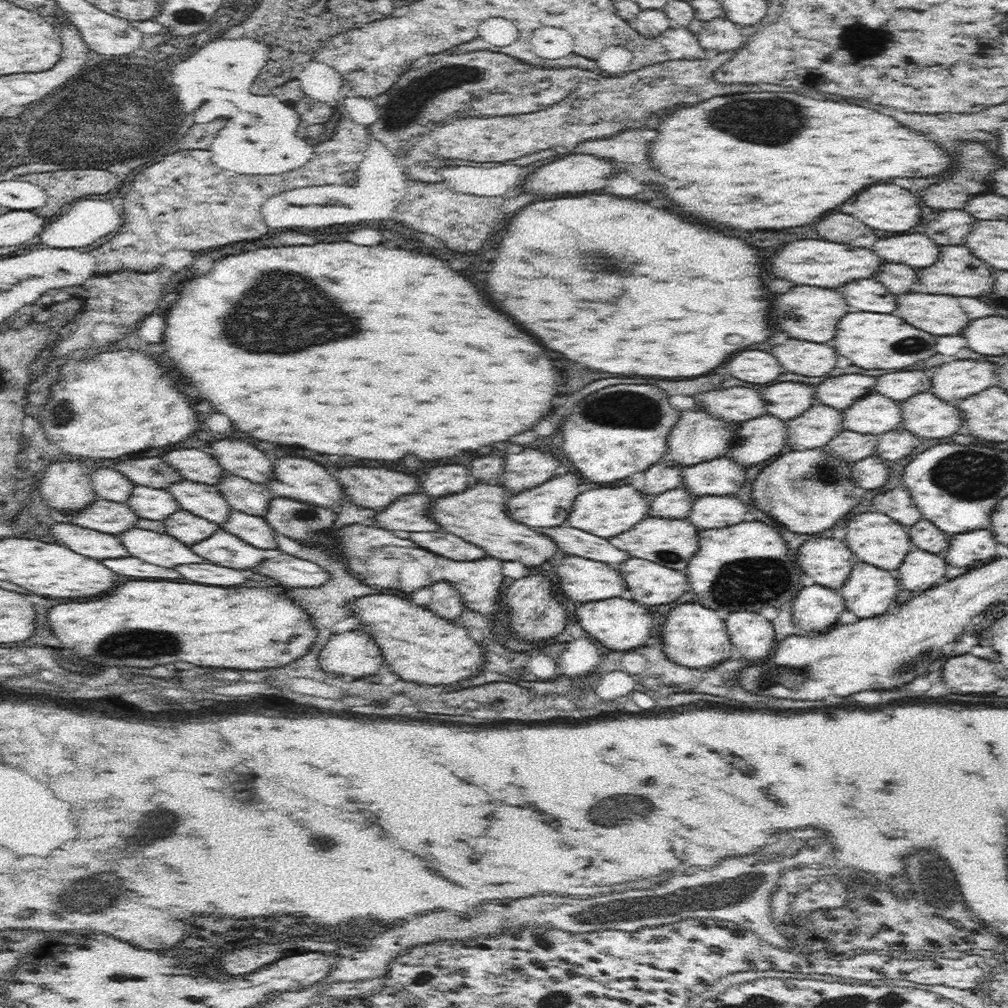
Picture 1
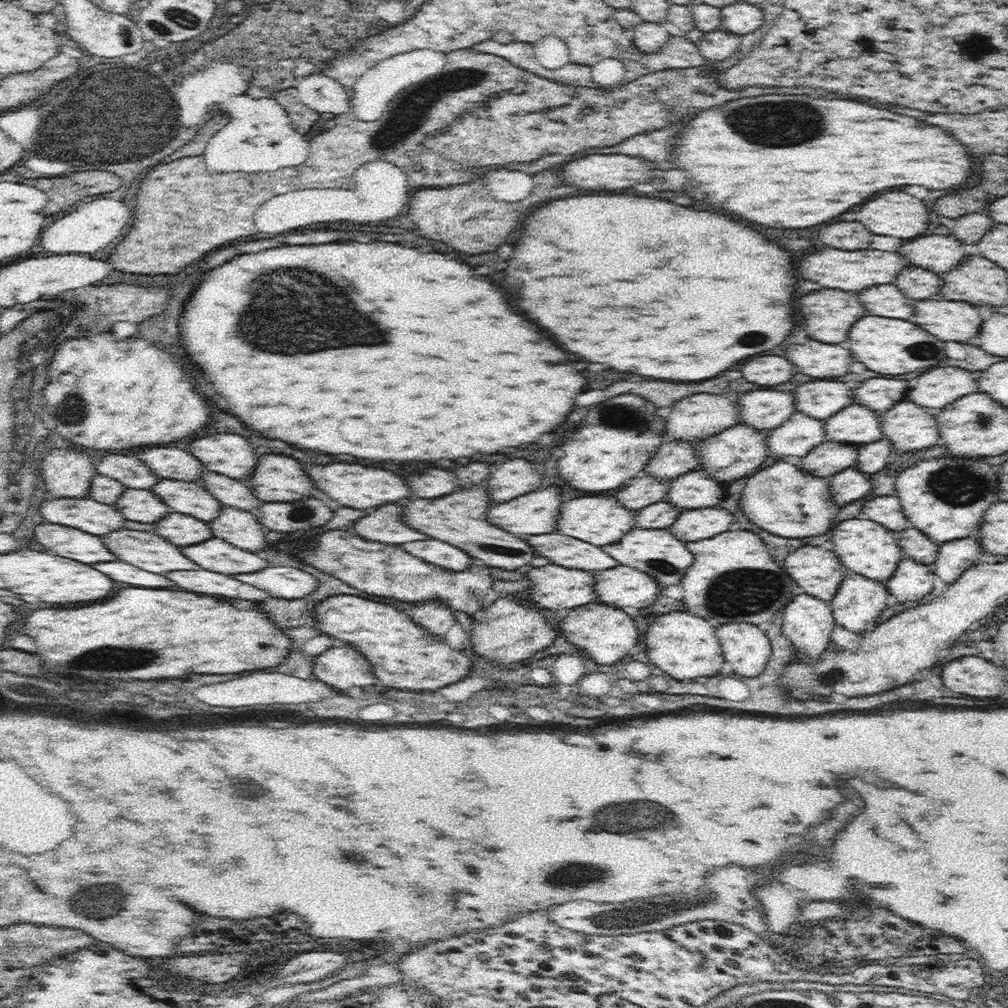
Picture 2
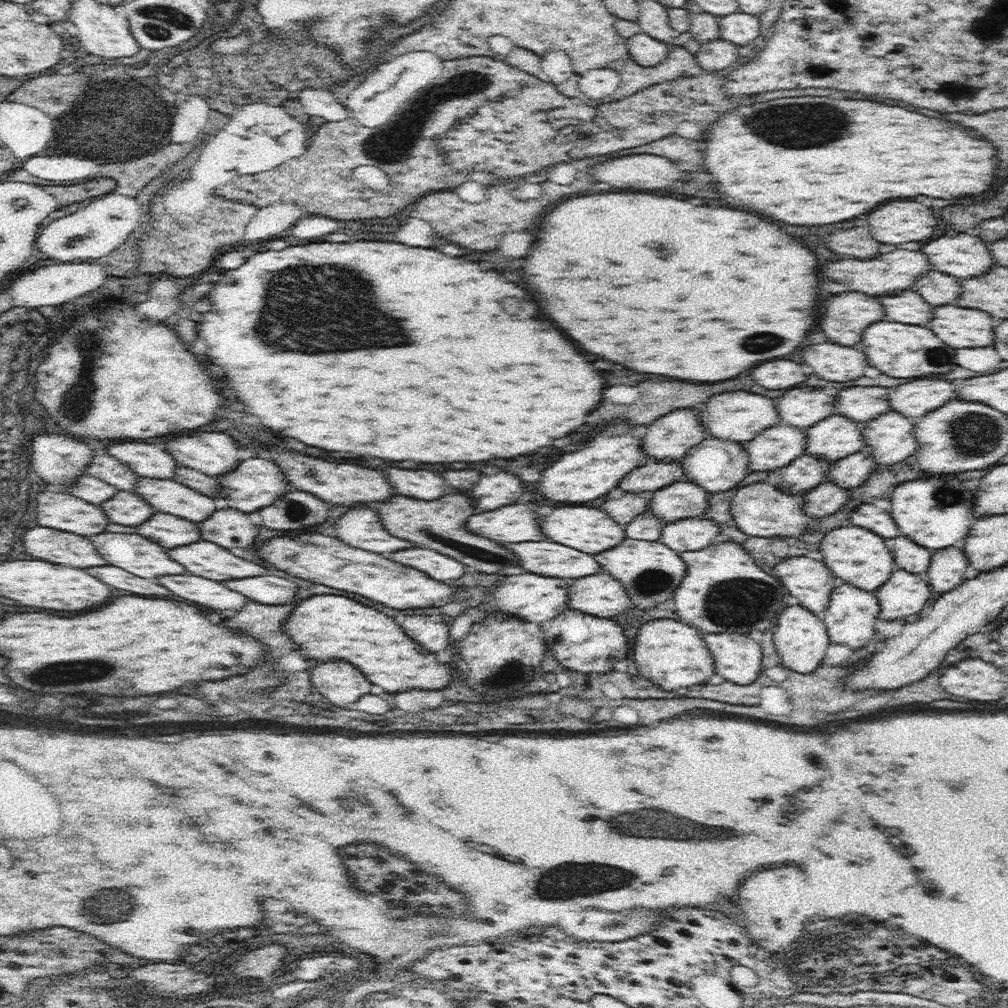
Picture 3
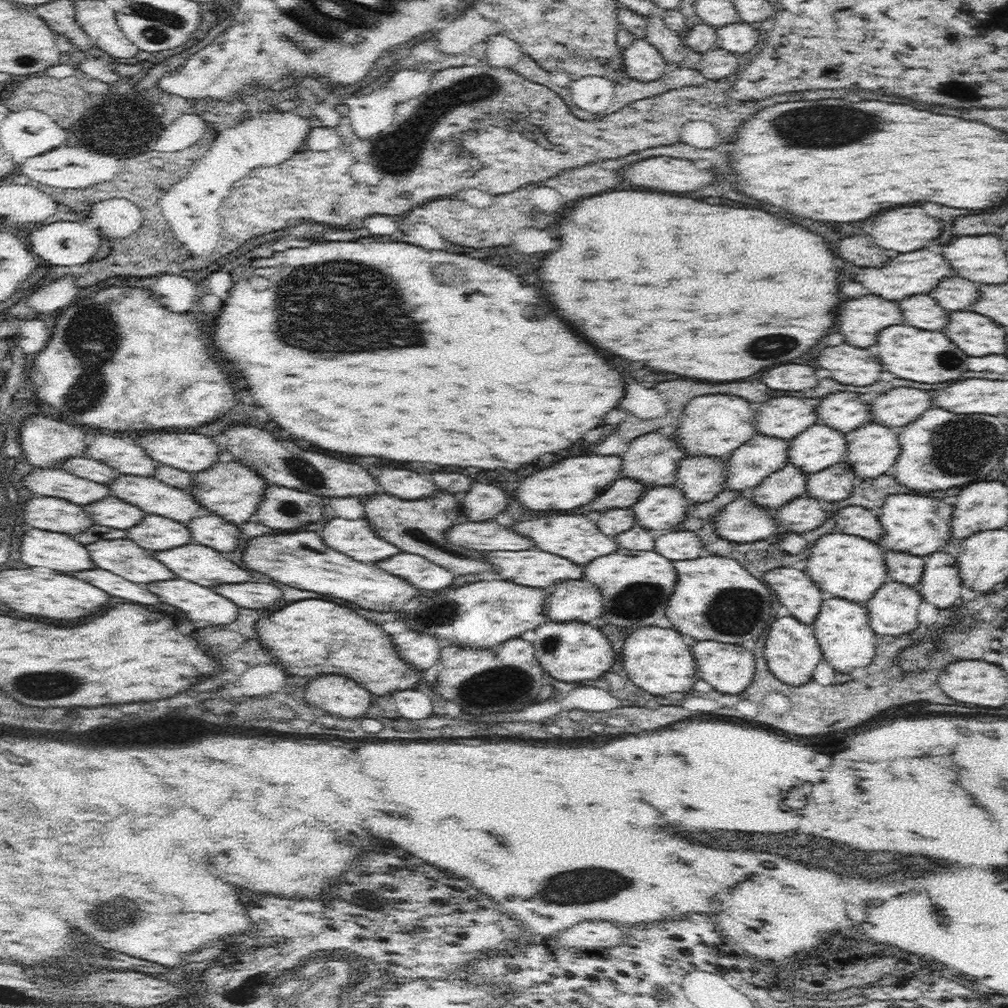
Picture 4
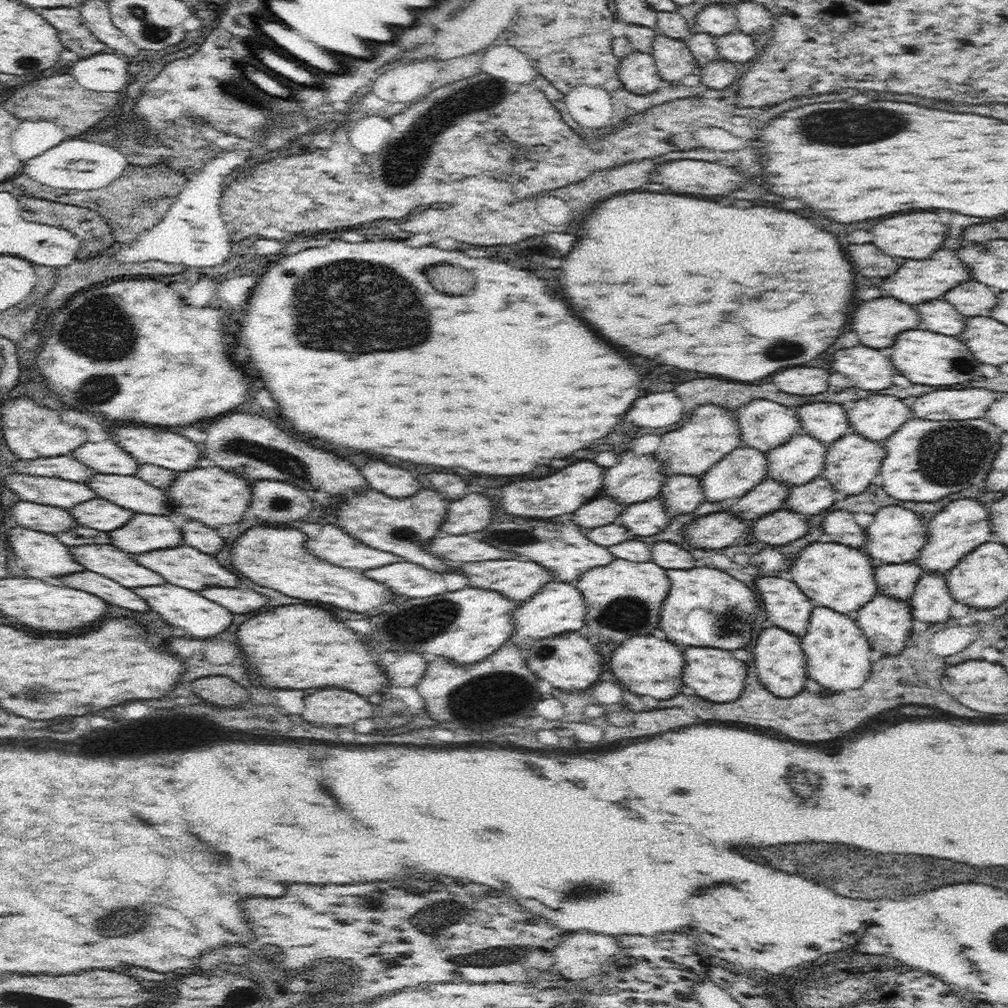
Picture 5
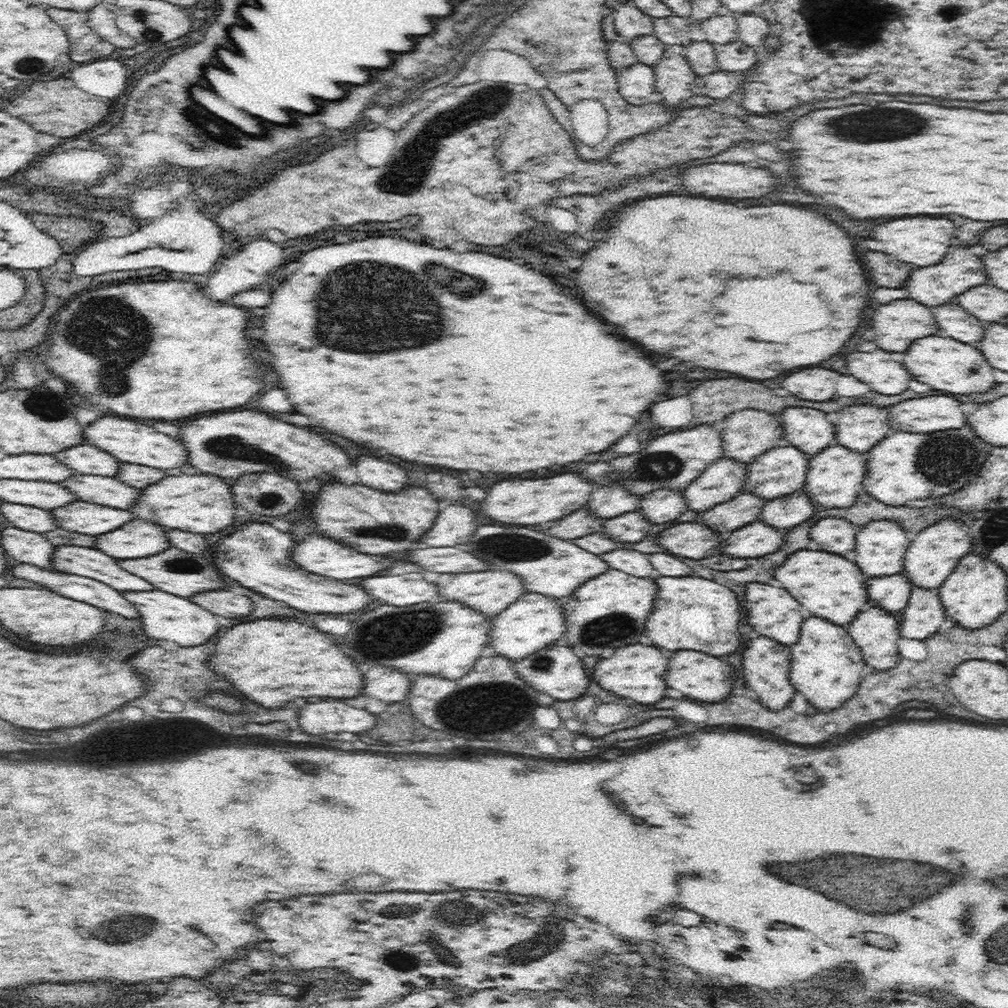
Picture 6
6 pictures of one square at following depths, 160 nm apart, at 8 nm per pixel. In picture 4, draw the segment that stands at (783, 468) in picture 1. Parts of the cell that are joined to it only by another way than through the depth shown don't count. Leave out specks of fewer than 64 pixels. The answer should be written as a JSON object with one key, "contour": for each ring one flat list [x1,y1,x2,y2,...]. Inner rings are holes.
{"contour":[[750,497,735,498,714,516,715,532,726,540,756,542,779,532,776,519,766,507,760,507]]}

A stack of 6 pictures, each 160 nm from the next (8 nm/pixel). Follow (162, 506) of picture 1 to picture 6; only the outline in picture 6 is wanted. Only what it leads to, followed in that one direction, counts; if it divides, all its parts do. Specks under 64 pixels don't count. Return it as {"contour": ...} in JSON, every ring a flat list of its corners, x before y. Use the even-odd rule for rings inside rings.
{"contour":[[76,500,72,504,56,508,54,518,60,528,98,536,124,526,126,522,134,518,134,514,130,510,118,510,118,508,108,508,108,506]]}

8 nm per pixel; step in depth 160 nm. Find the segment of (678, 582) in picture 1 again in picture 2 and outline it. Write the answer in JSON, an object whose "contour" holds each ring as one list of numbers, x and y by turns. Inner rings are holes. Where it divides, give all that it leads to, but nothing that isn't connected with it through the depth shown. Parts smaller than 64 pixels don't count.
{"contour":[[619,564,594,573,594,596,612,607,646,609,660,598,661,588,644,571]]}

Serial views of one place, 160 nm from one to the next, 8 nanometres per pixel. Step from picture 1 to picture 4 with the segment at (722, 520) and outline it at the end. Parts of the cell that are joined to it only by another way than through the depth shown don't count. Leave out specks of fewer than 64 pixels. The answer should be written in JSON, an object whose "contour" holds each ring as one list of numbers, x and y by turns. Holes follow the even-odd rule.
{"contour":[[668,530,655,534,653,549,659,555,674,562,698,558,704,548,698,534,688,530]]}

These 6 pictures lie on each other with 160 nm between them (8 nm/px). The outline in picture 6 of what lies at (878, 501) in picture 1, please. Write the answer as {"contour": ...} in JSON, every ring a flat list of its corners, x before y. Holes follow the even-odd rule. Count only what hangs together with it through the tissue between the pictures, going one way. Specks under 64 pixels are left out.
{"contour":[[828,517,810,529,810,540,818,542,820,550,844,556,855,548,856,530,844,518]]}

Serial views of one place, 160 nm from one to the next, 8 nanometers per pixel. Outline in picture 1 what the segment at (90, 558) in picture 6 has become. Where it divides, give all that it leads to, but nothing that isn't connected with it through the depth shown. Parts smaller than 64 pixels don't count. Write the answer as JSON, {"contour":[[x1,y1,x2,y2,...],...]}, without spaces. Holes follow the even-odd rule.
{"contour":[[132,528,122,532,118,537,130,556,138,556,140,560,146,560,150,564,174,568,178,564,198,562,198,556,186,544,172,538,170,534]]}

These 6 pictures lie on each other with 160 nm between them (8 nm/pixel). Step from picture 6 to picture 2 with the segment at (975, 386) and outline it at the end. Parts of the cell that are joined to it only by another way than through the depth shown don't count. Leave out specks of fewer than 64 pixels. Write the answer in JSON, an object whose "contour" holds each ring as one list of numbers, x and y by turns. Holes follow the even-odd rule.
{"contour":[[864,316,862,320,858,320,858,324,850,328,848,344,856,361,862,362,868,370,880,372,885,376,923,372,929,366,936,367,947,357,943,340,928,334,926,330,908,320,892,320,882,316]]}

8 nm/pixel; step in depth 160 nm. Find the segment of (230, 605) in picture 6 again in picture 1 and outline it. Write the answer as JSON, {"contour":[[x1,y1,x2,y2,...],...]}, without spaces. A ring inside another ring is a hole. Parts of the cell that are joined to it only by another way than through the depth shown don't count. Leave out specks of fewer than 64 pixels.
{"contour":[[283,556,280,559,267,559,255,568,253,573,276,578,280,584,288,589,296,587,319,587,328,582,330,573,326,569,303,558]]}

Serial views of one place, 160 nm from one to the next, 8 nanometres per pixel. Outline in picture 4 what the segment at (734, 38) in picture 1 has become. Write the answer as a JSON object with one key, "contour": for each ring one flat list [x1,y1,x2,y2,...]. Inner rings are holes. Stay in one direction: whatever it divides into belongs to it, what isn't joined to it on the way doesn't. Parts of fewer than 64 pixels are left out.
{"contour":[[716,47,701,54,700,68,702,76,710,81,718,81,724,78,733,78,741,66,738,64,736,53]]}

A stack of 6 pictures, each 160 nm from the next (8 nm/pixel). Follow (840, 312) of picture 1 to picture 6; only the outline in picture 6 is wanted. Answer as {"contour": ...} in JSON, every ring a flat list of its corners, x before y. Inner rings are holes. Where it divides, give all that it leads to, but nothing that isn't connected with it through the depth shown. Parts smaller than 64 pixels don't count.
{"contour":[[894,300,882,304,872,314,874,342,888,352,906,352,916,338,932,336,938,330,928,306,914,300]]}

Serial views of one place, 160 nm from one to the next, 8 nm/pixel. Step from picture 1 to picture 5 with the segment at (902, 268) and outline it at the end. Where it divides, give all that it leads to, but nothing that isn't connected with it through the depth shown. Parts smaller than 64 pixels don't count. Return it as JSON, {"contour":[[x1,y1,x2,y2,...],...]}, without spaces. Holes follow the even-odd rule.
{"contour":[[970,279,960,284,958,288,951,288,946,296,950,304,966,318,990,316,990,310,998,302,998,291,982,284,979,280]]}

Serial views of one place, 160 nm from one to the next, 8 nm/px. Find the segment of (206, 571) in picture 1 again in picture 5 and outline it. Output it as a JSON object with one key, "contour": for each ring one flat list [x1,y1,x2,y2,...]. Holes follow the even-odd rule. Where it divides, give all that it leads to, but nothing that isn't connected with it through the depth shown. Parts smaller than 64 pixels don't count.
{"contour":[[164,584,164,586,150,586,150,588,134,588,134,592,144,598,154,612,158,612,166,622,170,622,172,626,176,628,184,628,188,632,188,636,204,636,204,638,196,639,206,639,208,637,215,637,217,634,224,632,230,626,233,620,232,612,222,608,220,604,216,602,210,602,208,598,200,596,198,592,192,592,192,590,186,590,186,588,180,588,180,586,174,586,174,584]]}

